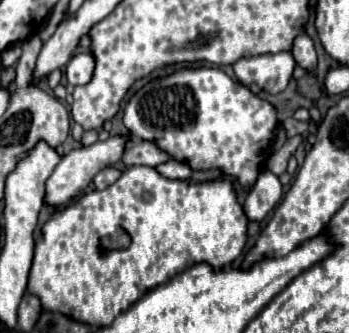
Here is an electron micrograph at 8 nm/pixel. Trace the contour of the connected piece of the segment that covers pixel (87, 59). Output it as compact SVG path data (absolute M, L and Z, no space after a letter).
M75 54L67 64L69 84L73 86L89 84L89 80L93 78L93 68L95 68L95 60L91 54Z

